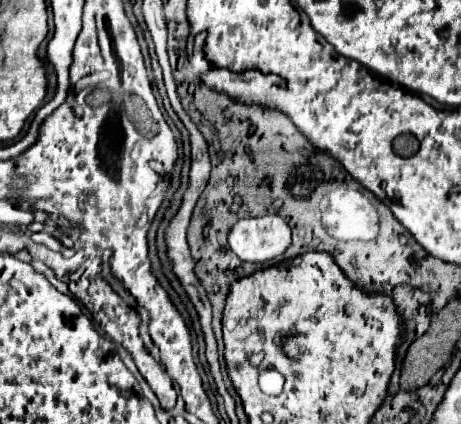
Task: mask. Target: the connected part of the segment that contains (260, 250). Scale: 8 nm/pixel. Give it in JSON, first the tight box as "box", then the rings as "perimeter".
{"box":[227,216,291,262],"perimeter":[[[281,216],[241,218],[227,234],[229,248],[243,262],[265,262],[291,246],[291,230]]]}

